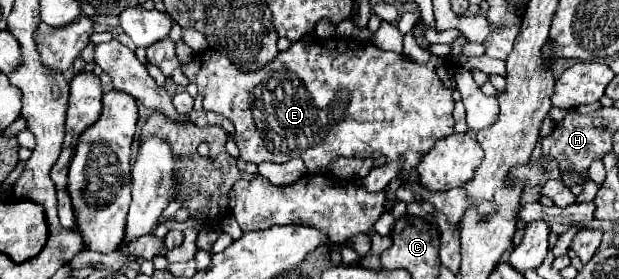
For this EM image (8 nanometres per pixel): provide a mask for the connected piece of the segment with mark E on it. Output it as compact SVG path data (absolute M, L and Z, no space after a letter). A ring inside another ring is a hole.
M333 36L333 38L325 38L325 40L315 40L315 42L295 42L291 44L289 50L285 52L279 52L279 56L275 56L275 60L271 60L271 64L267 64L267 68L261 68L261 70L253 70L253 72L243 72L239 68L235 68L231 64L231 60L227 56L223 56L221 52L217 50L205 50L203 54L195 54L195 58L189 62L189 64L183 64L181 70L183 74L189 78L189 82L197 82L199 86L199 94L203 96L203 106L207 110L213 110L213 112L221 112L225 118L229 118L235 128L237 128L237 146L239 146L239 158L241 160L247 160L247 162L287 162L291 158L301 158L305 162L305 166L309 168L311 174L319 174L319 172L325 172L327 164L339 156L345 156L345 158L379 158L379 156L385 156L387 162L393 162L393 160L399 160L399 156L405 156L405 166L401 170L401 176L405 176L405 182L403 186L409 188L411 192L419 192L423 196L425 202L431 202L439 212L443 212L449 222L453 224L459 224L461 220L461 212L469 206L469 200L467 200L467 192L463 188L455 188L455 190L449 190L449 192L429 192L425 190L421 184L419 184L419 174L415 170L415 158L421 158L427 150L433 148L433 144L441 138L447 138L449 134L455 132L455 120L453 120L453 90L445 88L443 82L437 78L435 74L435 62L437 62L437 56L433 56L433 60L429 64L417 64L413 62L411 58L407 58L405 54L397 54L397 52L385 52L381 48L375 48L373 44L363 44L363 42L357 42L357 40L347 40L347 38L339 38L339 36Z

